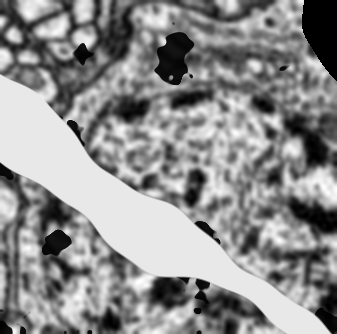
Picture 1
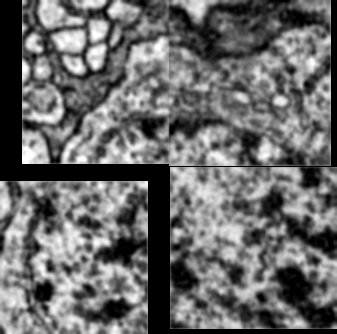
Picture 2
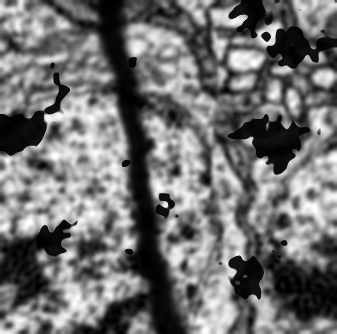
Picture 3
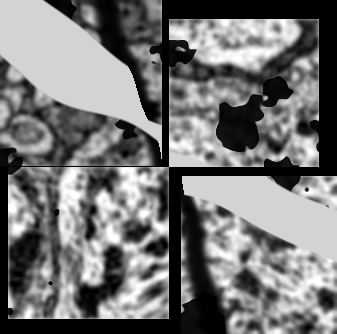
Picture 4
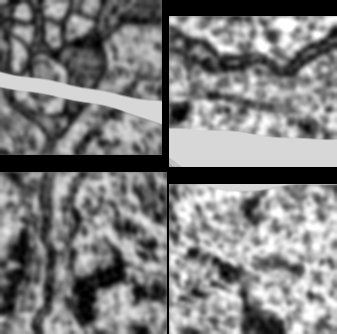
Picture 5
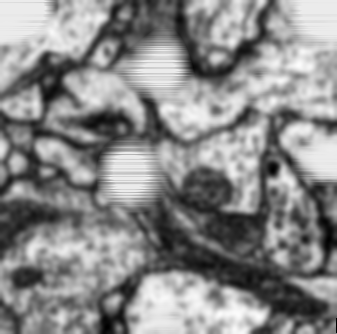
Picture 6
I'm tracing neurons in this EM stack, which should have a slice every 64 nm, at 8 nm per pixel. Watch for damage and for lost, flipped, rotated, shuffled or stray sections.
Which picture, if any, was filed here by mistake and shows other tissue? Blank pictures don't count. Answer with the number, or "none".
6

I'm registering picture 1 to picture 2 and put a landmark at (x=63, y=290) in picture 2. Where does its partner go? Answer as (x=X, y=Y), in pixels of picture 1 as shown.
(x=73, y=292)

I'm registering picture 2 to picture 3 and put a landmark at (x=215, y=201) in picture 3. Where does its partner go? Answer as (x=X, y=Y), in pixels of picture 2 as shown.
(x=35, y=199)

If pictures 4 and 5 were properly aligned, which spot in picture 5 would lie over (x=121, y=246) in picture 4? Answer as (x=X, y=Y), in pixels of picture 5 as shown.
(x=115, y=234)

